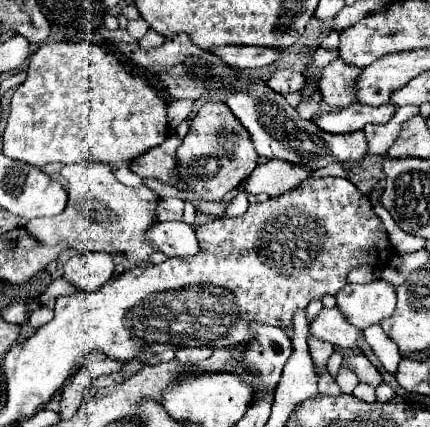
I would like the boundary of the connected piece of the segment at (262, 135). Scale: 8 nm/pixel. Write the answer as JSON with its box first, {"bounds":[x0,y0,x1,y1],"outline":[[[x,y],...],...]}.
{"bounds":[226,83,368,167],"outline":[[[254,83],[248,91],[236,91],[234,97],[228,97],[226,105],[238,117],[238,121],[248,129],[252,135],[252,143],[258,155],[268,159],[284,159],[290,163],[302,163],[306,167],[326,167],[328,163],[356,163],[368,155],[366,137],[362,131],[346,133],[346,135],[332,135],[316,127],[316,123],[302,119],[294,107],[286,103],[286,99],[272,91],[266,83]]]}

